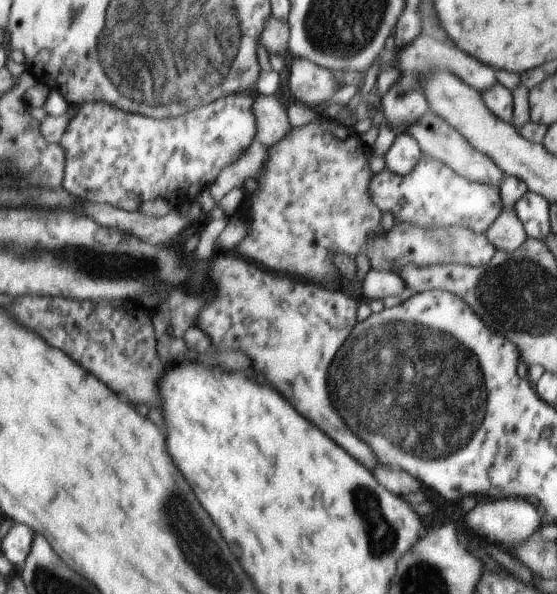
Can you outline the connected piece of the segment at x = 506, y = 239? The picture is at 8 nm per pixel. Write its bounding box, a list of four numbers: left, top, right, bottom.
[485,210,530,254]

